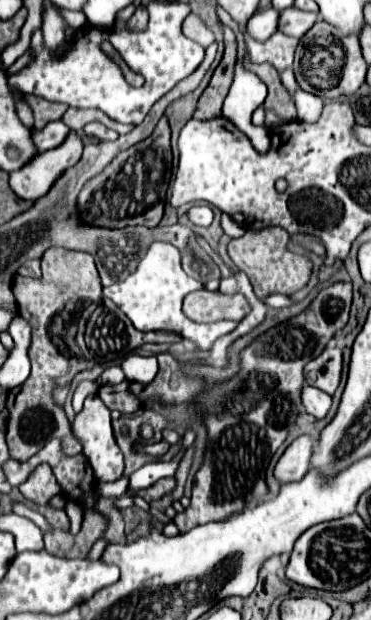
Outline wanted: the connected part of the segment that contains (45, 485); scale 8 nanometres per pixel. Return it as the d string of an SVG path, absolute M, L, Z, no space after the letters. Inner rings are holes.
M46 474L46 482L25 482L18 488L26 499L40 505L47 504L53 495L61 493L61 487L59 487L54 474L52 476Z

